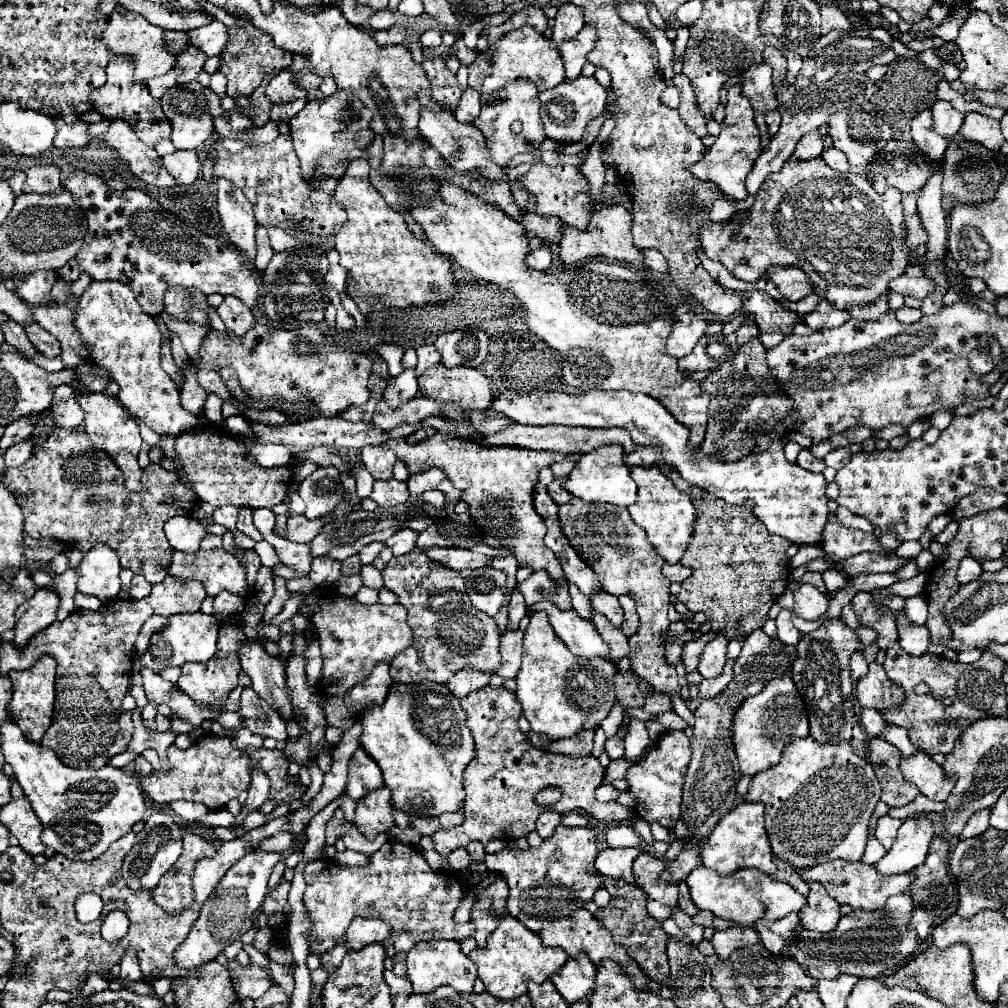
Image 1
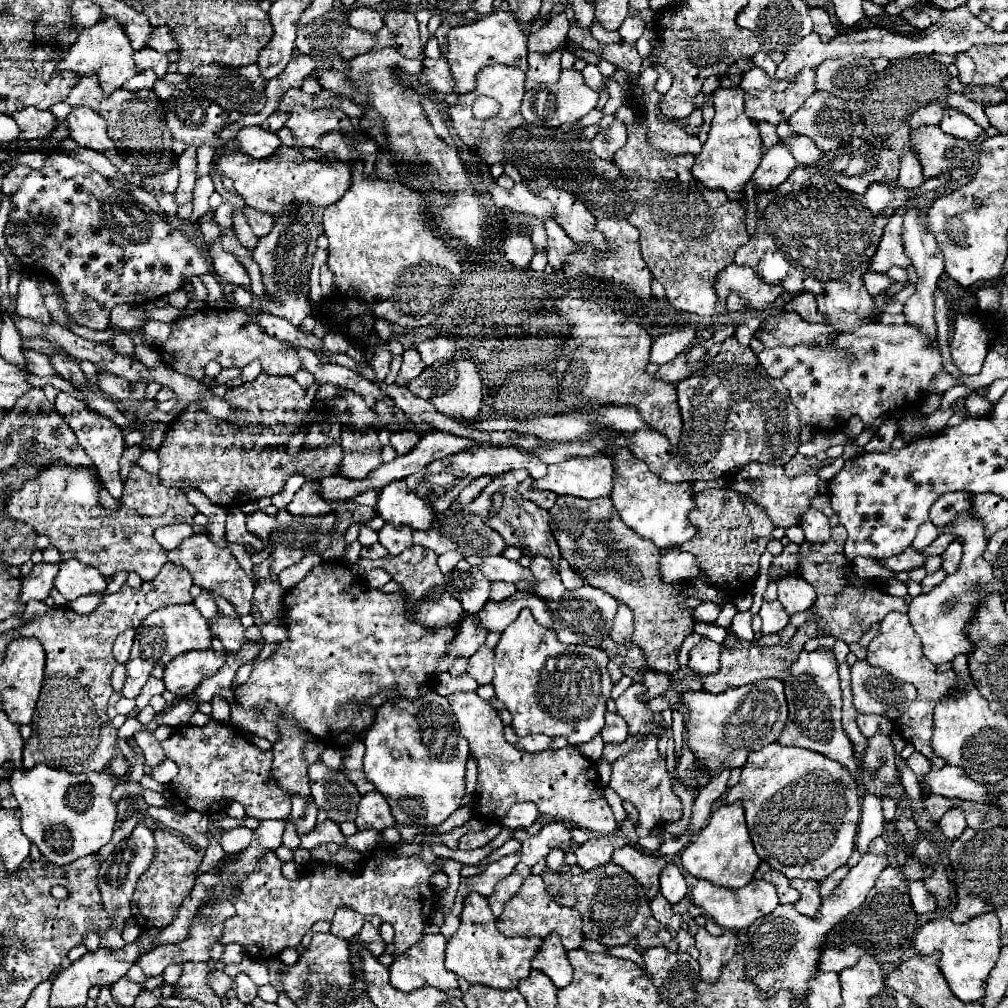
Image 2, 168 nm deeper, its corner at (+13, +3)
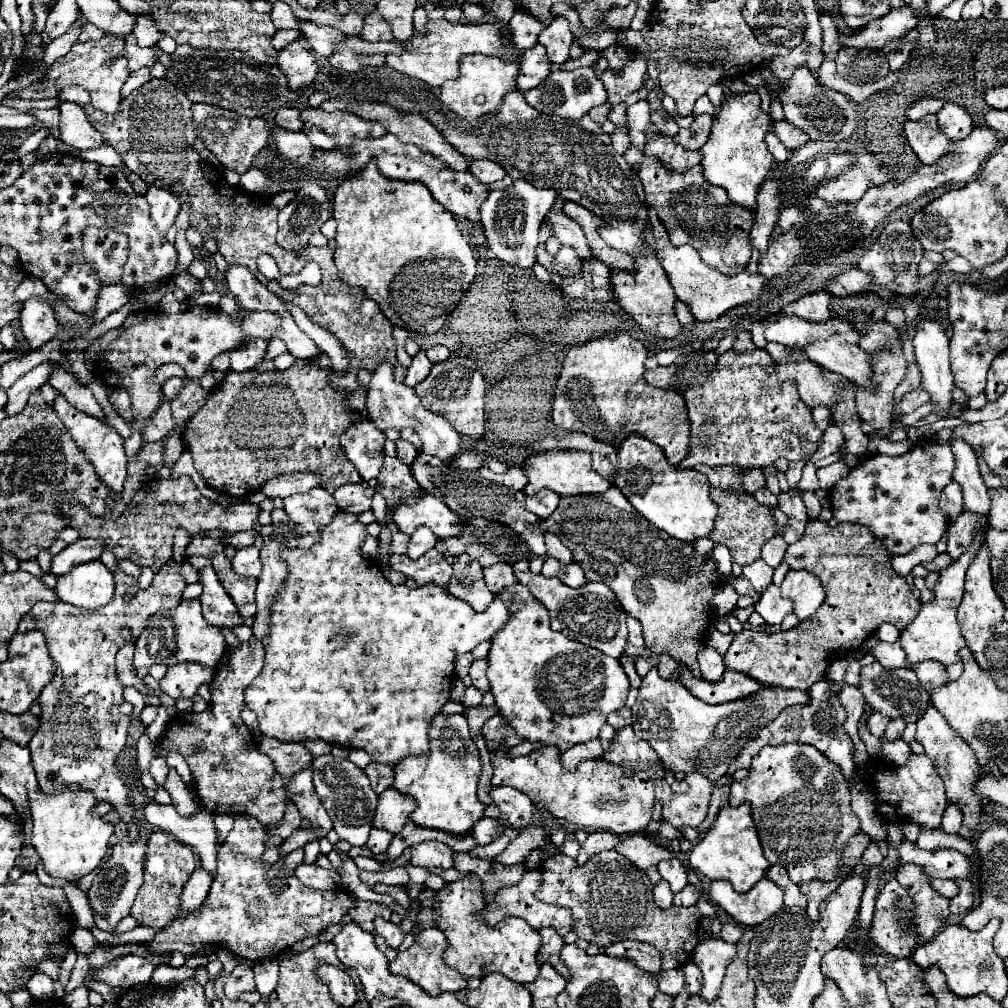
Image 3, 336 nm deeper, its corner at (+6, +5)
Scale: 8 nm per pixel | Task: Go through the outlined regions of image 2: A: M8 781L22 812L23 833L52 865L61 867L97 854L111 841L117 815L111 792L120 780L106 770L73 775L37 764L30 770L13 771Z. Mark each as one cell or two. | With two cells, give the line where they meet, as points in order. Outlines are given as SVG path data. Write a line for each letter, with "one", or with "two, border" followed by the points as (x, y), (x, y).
A: one

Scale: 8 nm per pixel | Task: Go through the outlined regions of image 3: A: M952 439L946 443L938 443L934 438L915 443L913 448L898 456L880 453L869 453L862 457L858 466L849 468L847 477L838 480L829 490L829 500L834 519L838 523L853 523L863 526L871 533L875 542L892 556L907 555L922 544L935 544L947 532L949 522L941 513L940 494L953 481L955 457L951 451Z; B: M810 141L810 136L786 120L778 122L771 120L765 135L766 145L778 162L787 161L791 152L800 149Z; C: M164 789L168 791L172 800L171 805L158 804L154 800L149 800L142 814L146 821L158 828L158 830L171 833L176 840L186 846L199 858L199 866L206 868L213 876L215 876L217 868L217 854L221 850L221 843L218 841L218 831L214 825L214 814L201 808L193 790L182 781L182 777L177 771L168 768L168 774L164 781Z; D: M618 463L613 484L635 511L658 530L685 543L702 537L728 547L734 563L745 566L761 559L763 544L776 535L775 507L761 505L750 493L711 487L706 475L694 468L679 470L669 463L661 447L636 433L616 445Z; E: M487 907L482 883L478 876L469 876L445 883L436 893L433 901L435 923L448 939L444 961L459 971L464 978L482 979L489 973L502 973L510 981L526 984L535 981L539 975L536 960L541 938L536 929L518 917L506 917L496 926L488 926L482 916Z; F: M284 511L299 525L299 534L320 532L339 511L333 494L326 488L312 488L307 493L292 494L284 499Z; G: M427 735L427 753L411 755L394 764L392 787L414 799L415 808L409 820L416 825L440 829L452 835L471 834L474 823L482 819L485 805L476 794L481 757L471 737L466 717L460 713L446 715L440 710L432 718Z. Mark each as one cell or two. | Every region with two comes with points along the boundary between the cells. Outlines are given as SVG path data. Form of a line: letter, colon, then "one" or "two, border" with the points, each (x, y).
A: one
B: two, border (774, 122), (773, 132), (790, 152)
C: two, border (171, 805), (183, 815), (189, 815), (201, 809)
D: two, border (711, 487), (709, 489), (709, 496), (716, 507), (716, 513), (713, 529), (708, 536)
E: one
F: one
G: one

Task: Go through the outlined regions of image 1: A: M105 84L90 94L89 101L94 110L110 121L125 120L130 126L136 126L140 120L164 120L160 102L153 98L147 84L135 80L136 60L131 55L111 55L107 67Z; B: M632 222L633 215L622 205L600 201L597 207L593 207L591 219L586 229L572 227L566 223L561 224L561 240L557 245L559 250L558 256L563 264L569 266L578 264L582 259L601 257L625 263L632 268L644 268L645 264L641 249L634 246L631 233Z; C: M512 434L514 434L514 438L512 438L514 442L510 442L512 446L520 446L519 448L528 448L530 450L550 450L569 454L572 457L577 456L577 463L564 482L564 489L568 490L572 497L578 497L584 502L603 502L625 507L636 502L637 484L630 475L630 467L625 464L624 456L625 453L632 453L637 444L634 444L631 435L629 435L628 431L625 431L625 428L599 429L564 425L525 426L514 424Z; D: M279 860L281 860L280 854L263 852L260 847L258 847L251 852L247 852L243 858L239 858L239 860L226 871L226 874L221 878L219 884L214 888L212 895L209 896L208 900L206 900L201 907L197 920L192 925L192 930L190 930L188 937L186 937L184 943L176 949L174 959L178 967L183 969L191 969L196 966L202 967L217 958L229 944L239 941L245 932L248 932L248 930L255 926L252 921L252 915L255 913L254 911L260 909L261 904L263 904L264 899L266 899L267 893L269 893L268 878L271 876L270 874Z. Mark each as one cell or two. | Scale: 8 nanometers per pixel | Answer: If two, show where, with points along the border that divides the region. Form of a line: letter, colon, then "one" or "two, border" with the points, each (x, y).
A: one
B: one
C: two, border (625, 452), (617, 443), (607, 443), (577, 456)
D: one

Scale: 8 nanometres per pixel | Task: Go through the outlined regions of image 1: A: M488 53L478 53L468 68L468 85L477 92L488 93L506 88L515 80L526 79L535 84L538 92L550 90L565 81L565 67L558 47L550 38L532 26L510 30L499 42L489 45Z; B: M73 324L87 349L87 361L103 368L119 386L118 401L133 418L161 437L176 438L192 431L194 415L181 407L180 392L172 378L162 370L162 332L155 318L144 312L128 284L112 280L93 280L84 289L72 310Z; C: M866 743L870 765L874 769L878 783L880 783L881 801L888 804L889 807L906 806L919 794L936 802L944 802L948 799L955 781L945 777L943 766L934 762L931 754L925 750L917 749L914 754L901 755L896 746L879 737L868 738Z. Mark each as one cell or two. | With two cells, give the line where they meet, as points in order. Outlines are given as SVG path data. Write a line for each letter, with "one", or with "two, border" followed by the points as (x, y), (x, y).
A: one
B: one
C: two, border (901, 755), (898, 761), (901, 773), (921, 793)

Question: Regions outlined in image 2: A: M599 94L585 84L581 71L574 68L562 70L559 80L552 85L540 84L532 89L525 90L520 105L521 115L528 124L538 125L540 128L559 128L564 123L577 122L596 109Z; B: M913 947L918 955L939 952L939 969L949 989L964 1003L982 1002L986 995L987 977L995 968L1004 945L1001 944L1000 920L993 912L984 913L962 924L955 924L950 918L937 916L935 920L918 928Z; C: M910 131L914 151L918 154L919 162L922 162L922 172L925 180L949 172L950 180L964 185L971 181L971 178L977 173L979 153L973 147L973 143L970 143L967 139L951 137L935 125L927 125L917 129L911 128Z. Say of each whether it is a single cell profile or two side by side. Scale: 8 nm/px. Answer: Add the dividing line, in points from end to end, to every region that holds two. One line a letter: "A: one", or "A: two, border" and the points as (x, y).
A: one
B: one
C: one

